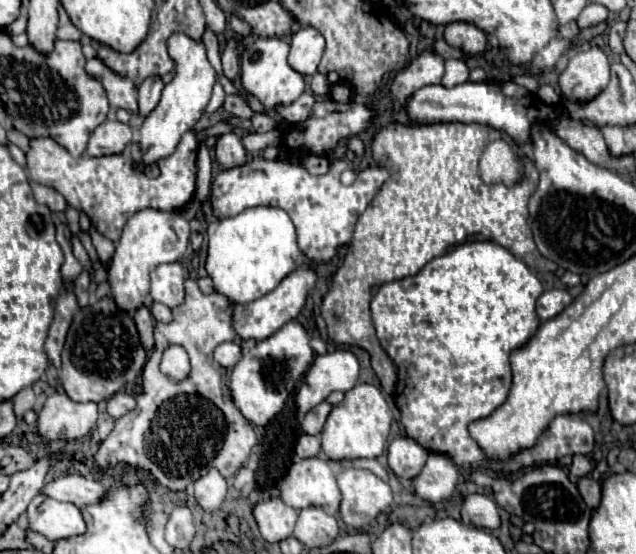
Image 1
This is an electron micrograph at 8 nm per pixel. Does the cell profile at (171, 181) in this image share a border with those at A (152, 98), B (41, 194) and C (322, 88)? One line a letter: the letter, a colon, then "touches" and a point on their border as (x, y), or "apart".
A: apart
B: touches (53, 189)
C: apart

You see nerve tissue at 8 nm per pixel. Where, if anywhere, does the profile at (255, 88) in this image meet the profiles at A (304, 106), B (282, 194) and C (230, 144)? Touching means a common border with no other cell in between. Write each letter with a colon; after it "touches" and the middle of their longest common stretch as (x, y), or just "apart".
A: touches (288, 103)
B: apart
C: apart

